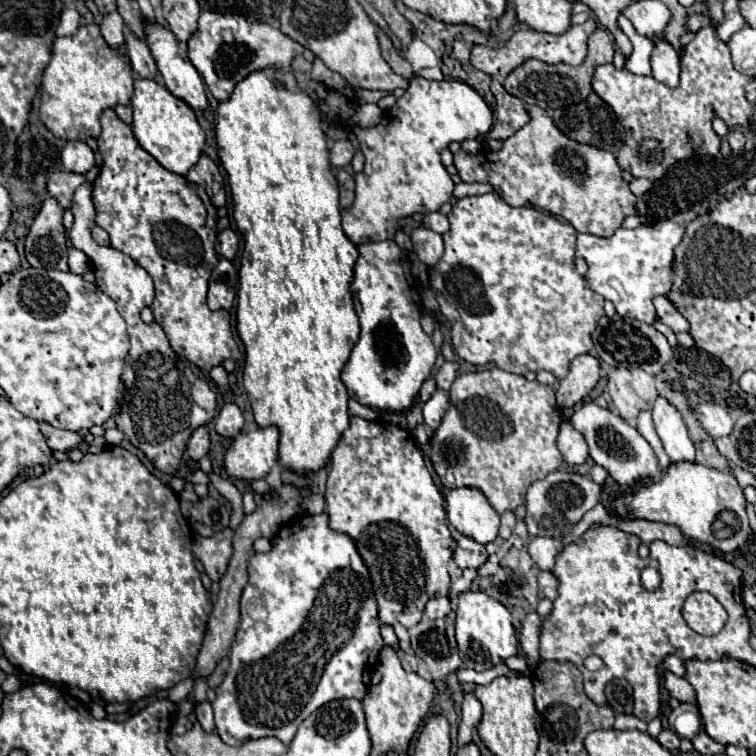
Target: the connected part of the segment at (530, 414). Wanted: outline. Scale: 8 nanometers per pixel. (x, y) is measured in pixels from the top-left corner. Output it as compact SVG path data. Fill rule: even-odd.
M500 369L462 373L452 383L450 407L442 417L440 427L430 437L428 457L442 481L442 487L480 489L498 515L504 511L514 511L524 503L526 489L534 481L544 479L552 471L558 471L564 463L562 453L556 447L556 437L562 423L558 411L560 409L554 399L554 389L540 385L538 381L526 381L522 375L512 375Z

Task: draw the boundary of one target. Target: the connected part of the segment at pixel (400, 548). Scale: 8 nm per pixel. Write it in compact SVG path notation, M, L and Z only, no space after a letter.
M352 415L350 427L342 433L338 447L332 453L332 469L328 473L324 499L330 529L352 537L364 565L368 565L380 621L386 625L400 623L404 627L414 627L424 613L426 601L432 597L444 597L448 593L452 537L442 507L444 499L434 485L412 435L402 427L366 421Z

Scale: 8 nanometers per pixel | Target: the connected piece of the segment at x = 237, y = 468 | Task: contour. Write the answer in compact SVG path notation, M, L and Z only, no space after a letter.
M276 427L254 429L250 433L238 433L222 455L224 471L232 479L246 479L246 481L266 477L270 467L276 463L276 459L278 459L278 429Z

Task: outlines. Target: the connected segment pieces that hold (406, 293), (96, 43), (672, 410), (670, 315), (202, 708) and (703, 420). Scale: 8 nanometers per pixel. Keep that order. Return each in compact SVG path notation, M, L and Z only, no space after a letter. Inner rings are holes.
M378 241L358 245L360 257L354 265L352 293L358 303L356 315L360 319L360 339L354 345L350 359L342 369L342 383L348 389L348 395L366 407L376 407L384 411L404 411L412 405L422 383L430 377L430 371L436 363L438 349L432 339L420 327L420 295L412 281L410 265L402 265L402 249L394 241Z
M96 23L84 25L74 35L52 41L52 57L42 75L40 119L48 131L66 141L98 137L100 113L106 107L114 109L118 103L128 105L134 93L132 83L130 61L104 43Z
M658 397L654 401L652 419L656 433L672 461L696 461L694 443L688 437L688 429L676 407L672 407L664 397Z
M654 297L652 303L656 307L656 319L658 321L662 321L664 325L668 325L676 333L688 329L688 321L678 313L678 309L666 297Z
M206 699L206 701L202 701L202 703L196 703L194 713L196 713L196 719L198 719L200 727L202 727L204 731L212 733L212 731L214 731L214 719L212 719L212 705L210 705L210 701Z
M708 401L708 403L698 403L698 405L694 405L692 411L694 411L696 419L700 421L700 425L706 429L706 433L708 433L710 437L716 439L716 437L730 435L734 421L732 421L732 415L728 413L726 407Z

